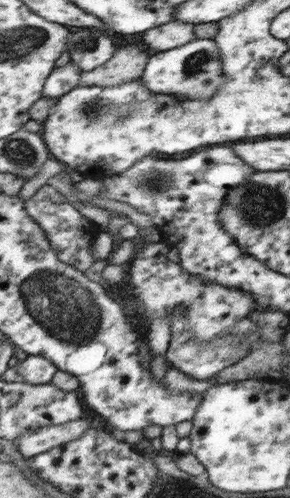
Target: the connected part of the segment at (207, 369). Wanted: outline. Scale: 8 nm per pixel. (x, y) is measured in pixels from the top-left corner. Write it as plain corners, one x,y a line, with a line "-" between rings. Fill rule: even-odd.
175,307
170,315
170,341
167,345
165,357
171,367
181,371
186,376
194,380
207,380
221,369
230,367
236,361
239,361
247,350
245,348
237,348
237,344
241,344
241,338
233,338
232,335
224,335
223,338
211,342
211,344
203,344
197,342
190,337
190,333
186,331
186,321
184,321
184,307

